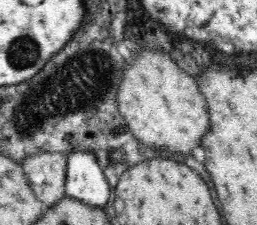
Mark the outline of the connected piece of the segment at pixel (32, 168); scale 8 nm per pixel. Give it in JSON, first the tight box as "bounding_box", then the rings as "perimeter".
{"bounding_box":[22,152,66,208],"perimeter":[[[38,152],[22,162],[22,168],[34,194],[46,204],[46,208],[54,208],[62,198],[66,198],[66,155]]]}

